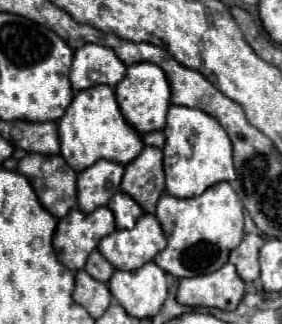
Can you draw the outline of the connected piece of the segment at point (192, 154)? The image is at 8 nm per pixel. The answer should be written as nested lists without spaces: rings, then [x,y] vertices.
[[[171,106],[167,112],[167,124],[163,128],[165,134],[165,178],[167,192],[177,198],[191,198],[203,194],[209,186],[217,182],[233,182],[233,148],[227,132],[211,114],[187,108],[187,106]]]

